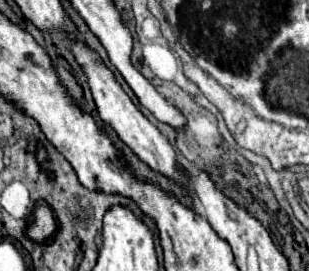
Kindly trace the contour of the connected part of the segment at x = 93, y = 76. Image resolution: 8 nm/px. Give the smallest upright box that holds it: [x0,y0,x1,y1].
[71,43,179,177]

